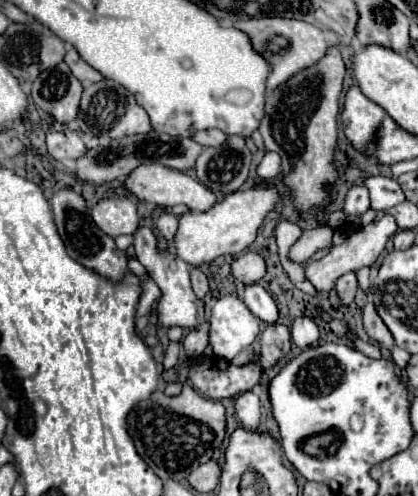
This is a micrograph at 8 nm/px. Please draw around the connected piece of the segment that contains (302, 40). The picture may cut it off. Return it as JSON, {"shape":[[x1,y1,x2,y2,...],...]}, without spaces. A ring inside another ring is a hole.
{"shape":[[265,16,265,18,249,18,249,20,239,20,233,24,235,28,247,32,251,36,253,48,257,52,261,52,261,56,265,56,273,68,271,74,267,78,267,90,271,92,273,88,277,88,279,84,287,82,289,76,293,76,293,72,299,72,301,68,313,66,321,56,325,56,329,44,323,36,323,30,319,30,317,26,303,22,303,20,291,20,291,18,277,18,277,16]]}

